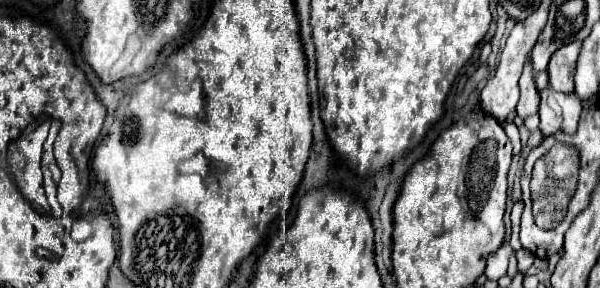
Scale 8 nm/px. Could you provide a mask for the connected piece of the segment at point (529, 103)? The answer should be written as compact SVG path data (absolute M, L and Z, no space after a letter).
M526 60L526 66L520 76L520 102L516 106L516 112L520 118L528 118L538 112L538 106L540 106L540 96L534 84L534 70L530 70L530 60Z

